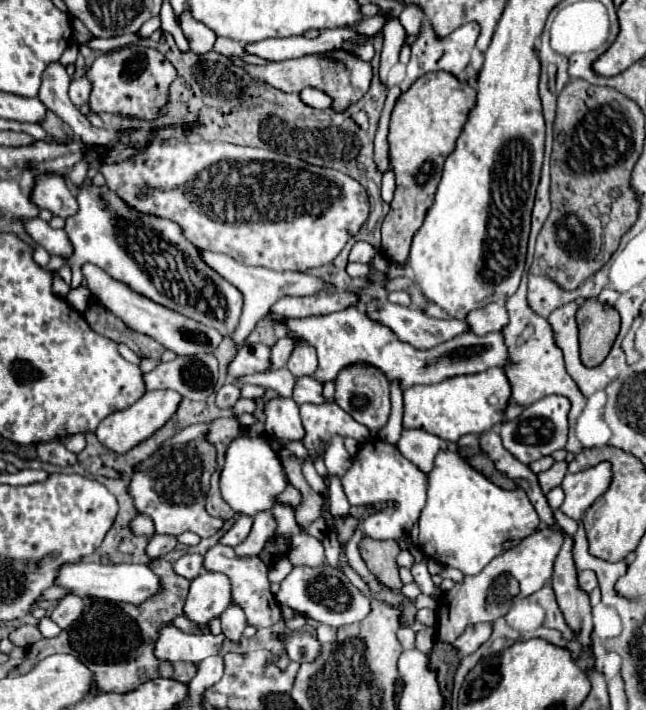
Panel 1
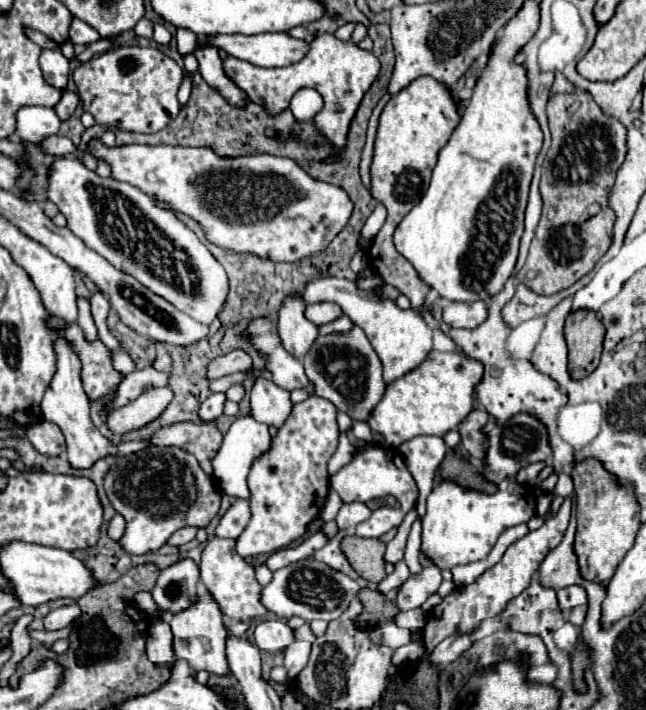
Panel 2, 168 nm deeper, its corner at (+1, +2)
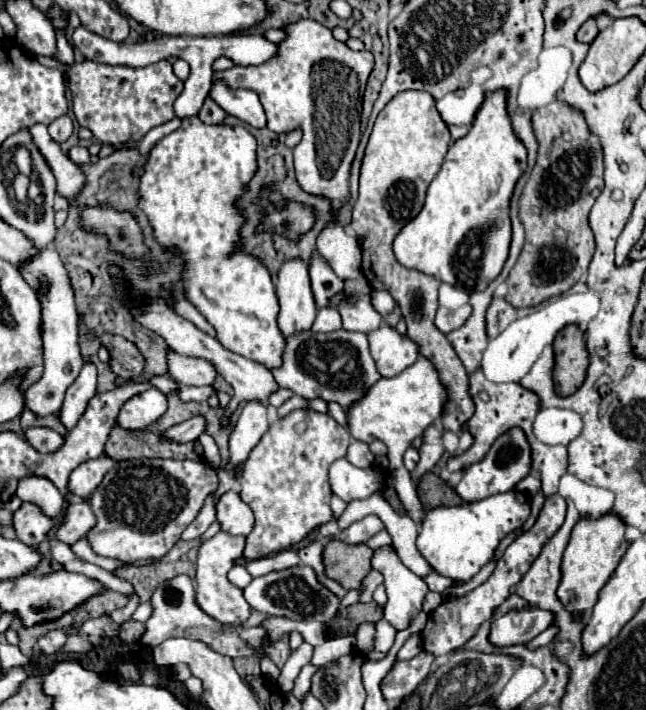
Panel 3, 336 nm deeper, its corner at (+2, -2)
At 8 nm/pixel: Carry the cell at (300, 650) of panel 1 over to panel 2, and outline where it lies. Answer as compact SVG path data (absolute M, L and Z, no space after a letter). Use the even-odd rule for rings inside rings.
M267 620L255 628L255 644L267 652L285 650L295 642L293 630L283 620Z

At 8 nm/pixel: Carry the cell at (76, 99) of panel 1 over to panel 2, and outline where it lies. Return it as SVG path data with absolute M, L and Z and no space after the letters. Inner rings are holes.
M65 90L65 92L63 92L63 96L61 96L61 100L59 100L59 104L55 106L57 116L59 116L61 120L69 118L69 116L75 112L75 108L79 106L79 102L81 102L81 98L79 98L79 94L77 94L77 92Z

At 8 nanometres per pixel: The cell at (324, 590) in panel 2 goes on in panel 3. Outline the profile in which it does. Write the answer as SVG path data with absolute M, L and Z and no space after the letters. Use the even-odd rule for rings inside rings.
M294 566L280 572L270 572L266 576L254 578L244 588L246 602L268 616L286 616L290 620L320 620L326 622L336 616L340 598L336 598L330 590L326 590L314 576L314 570L308 566Z

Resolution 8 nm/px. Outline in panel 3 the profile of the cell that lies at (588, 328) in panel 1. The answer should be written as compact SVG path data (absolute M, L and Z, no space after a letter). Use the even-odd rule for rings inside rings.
M570 324L554 338L552 380L558 396L574 394L586 378L588 352L582 336L584 332L576 324Z

